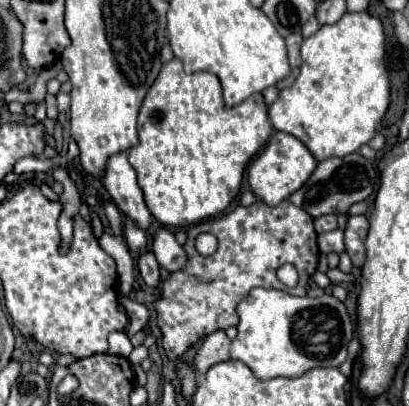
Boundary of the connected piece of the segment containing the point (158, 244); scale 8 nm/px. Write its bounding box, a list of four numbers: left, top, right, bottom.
[152,229,188,273]

